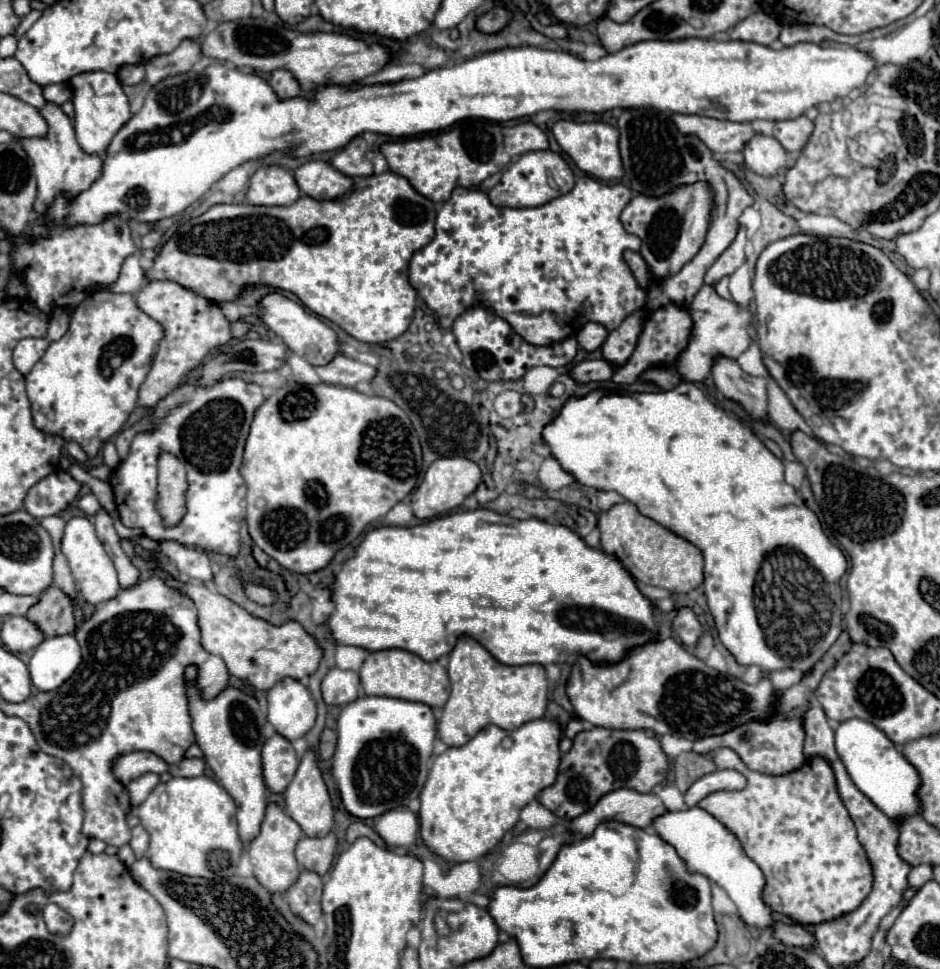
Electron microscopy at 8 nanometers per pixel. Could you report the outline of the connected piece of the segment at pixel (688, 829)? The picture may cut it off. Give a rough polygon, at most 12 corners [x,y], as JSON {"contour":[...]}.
{"contour":[[693,806],[651,826],[691,874],[729,894],[745,924],[775,926],[763,870]]}

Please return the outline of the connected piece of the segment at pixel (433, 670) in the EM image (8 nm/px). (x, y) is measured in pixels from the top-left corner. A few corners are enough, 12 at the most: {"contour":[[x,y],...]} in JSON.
{"contour":[[391,648],[361,666],[369,696],[443,708],[449,676],[439,662]]}

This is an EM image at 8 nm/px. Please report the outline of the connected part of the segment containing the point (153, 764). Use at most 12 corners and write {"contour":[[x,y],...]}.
{"contour":[[127,752],[113,762],[113,774],[129,784],[169,766],[153,752]]}

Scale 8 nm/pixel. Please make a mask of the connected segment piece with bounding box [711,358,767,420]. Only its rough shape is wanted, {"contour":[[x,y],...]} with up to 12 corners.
{"contour":[[731,358],[711,374],[723,396],[753,420],[767,418],[767,380],[745,374]]}

